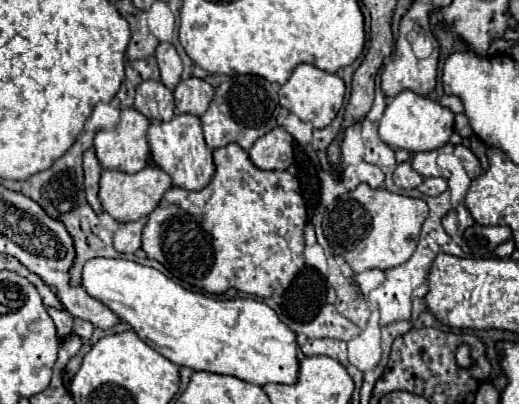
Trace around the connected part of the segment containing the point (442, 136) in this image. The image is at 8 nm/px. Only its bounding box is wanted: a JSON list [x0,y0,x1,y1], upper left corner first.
[379,91,453,153]

